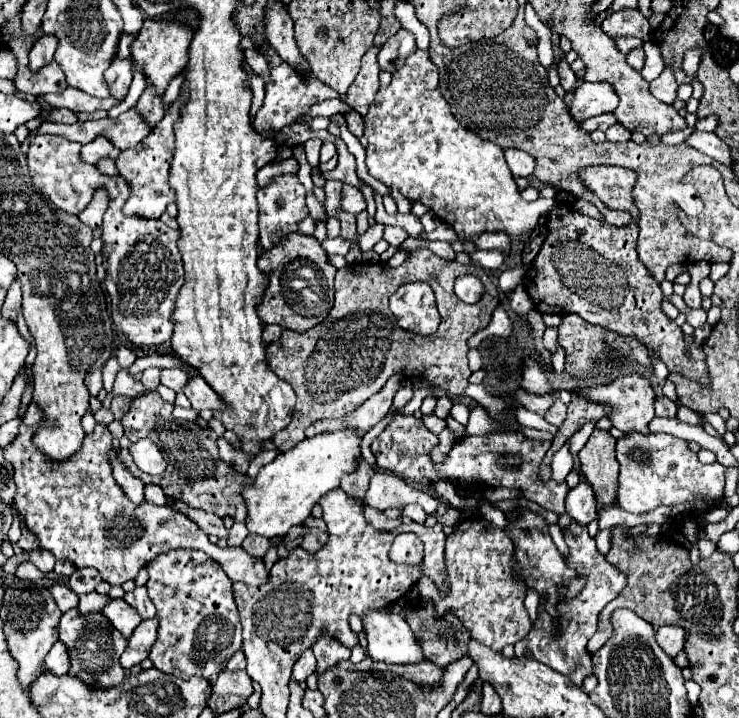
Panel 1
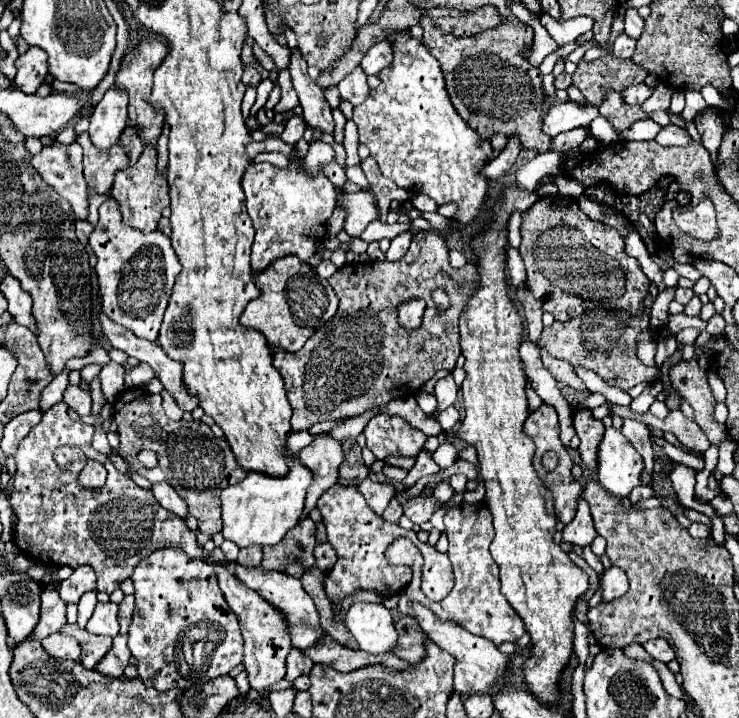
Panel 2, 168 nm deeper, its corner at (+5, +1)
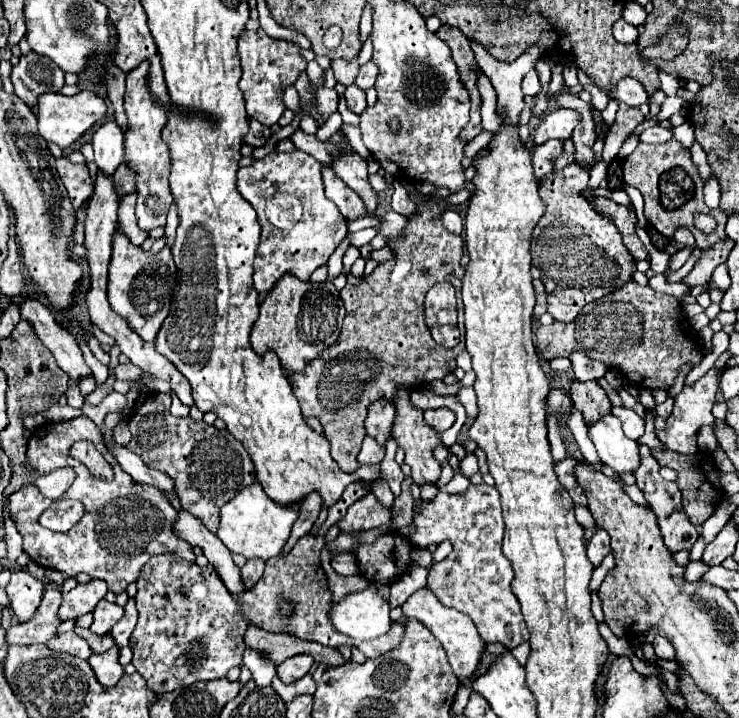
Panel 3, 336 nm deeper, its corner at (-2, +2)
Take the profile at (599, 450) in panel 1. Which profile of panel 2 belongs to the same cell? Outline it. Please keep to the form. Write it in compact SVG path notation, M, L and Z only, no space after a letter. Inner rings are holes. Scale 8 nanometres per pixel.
M576 409L574 413L574 429L576 435L580 437L580 447L578 453L584 461L584 465L590 471L596 471L596 453L600 445L600 437L604 435L604 425L600 419L592 417L590 409Z

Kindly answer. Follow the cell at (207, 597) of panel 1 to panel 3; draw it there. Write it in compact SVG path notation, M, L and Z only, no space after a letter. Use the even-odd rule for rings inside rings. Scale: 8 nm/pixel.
M165 552L165 554L161 554L161 556L151 556L149 560L147 560L147 564L143 566L143 570L141 570L141 576L139 576L139 580L137 580L137 596L135 596L135 600L137 600L137 610L139 610L139 622L137 622L137 626L135 626L135 630L133 630L133 634L131 634L131 640L129 640L129 646L133 648L133 666L137 668L137 672L147 680L147 686L155 692L155 694L161 694L161 692L171 692L171 690L175 690L175 688L183 688L183 686L189 686L189 684L193 684L193 682L199 682L199 680L215 680L215 678L223 678L233 666L237 666L237 664L241 664L243 662L243 652L245 652L245 640L243 640L243 636L245 636L245 630L247 630L247 620L243 618L243 614L239 612L239 604L235 602L235 598L227 592L227 588L225 588L225 584L221 582L221 578L217 576L217 572L215 572L215 568L211 568L211 566L205 566L205 568L201 568L199 564L193 564L193 562L187 562L187 560L183 560L183 558L179 558L177 554L171 554L171 552Z

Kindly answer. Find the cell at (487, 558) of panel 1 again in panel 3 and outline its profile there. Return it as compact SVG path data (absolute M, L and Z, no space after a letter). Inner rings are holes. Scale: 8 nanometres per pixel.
M487 484L469 486L465 494L439 492L433 502L417 502L419 510L413 514L417 534L411 538L411 544L425 548L427 544L439 544L445 538L453 544L453 550L445 560L431 564L427 588L433 588L443 606L467 614L485 642L501 642L509 650L527 642L529 632L519 602L511 592L513 568L501 552L503 516L497 488Z

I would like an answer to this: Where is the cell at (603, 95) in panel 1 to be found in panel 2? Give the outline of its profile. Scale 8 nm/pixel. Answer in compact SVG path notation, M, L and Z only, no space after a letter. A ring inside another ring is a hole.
M564 101L560 105L552 105L546 113L546 119L542 121L542 131L550 137L576 129L576 127L588 127L592 119L598 115L598 107L594 105L578 105L574 101Z

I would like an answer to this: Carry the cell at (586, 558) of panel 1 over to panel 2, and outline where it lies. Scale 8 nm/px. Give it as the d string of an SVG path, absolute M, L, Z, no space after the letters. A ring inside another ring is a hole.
M606 569L602 577L602 601L612 601L616 597L622 597L628 591L628 577L626 573L616 569Z

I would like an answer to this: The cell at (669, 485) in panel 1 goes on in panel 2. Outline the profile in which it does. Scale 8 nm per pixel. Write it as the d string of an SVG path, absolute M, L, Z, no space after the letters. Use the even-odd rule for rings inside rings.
M608 427L598 445L598 481L616 497L628 497L630 491L640 485L640 473L644 469L642 457L626 441L626 437Z

